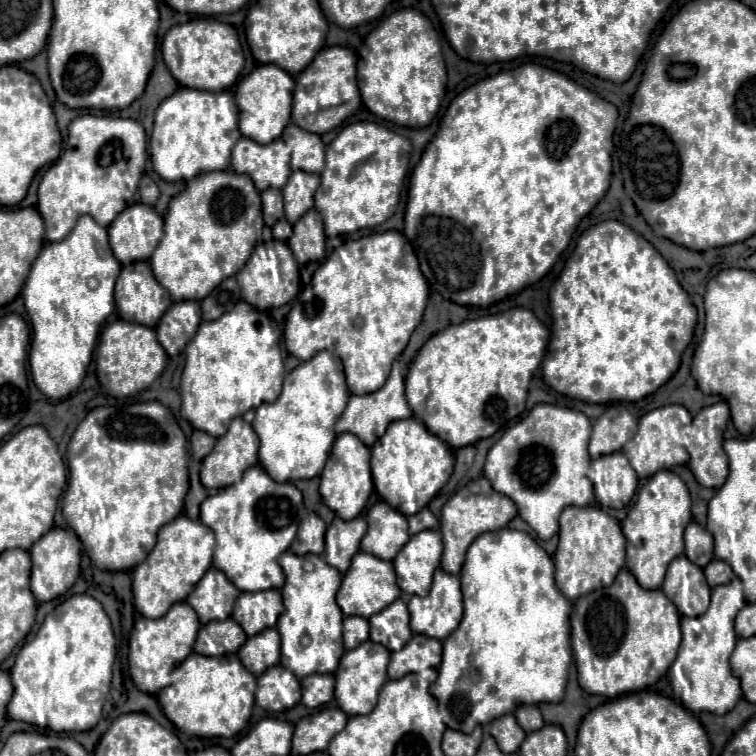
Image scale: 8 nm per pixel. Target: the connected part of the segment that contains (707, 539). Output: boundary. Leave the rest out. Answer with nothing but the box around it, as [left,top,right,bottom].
[684,520,714,568]

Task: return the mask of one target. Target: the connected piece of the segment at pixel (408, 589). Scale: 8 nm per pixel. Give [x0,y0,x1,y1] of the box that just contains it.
[394,530,442,596]

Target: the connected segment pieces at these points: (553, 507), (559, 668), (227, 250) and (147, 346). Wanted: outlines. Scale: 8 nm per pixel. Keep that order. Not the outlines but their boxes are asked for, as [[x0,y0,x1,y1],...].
[[484,404,594,540],[430,528,572,734],[150,170,262,302],[96,320,166,398]]

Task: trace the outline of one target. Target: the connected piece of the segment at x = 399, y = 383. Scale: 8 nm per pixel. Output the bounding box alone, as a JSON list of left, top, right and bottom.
[336,360,412,448]

